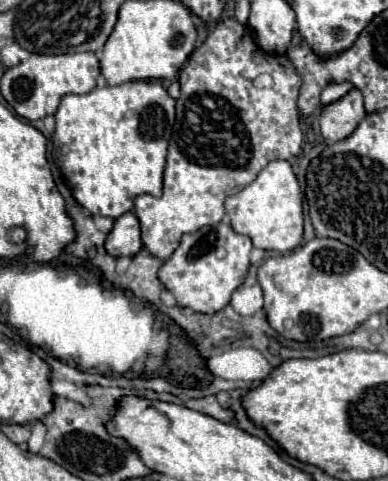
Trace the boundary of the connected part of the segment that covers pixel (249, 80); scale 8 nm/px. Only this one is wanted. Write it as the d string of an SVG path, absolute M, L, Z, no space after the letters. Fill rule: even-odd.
M234 16L220 20L214 30L208 32L202 46L190 54L186 66L180 70L182 96L176 100L176 124L168 146L164 194L160 198L142 194L134 202L134 212L142 228L142 242L152 256L168 260L178 248L182 234L196 232L206 224L218 224L226 214L224 200L248 186L268 162L290 160L300 154L302 130L296 108L300 84L302 80L292 62L286 58L278 62L278 58L260 50L250 28L244 28Z

